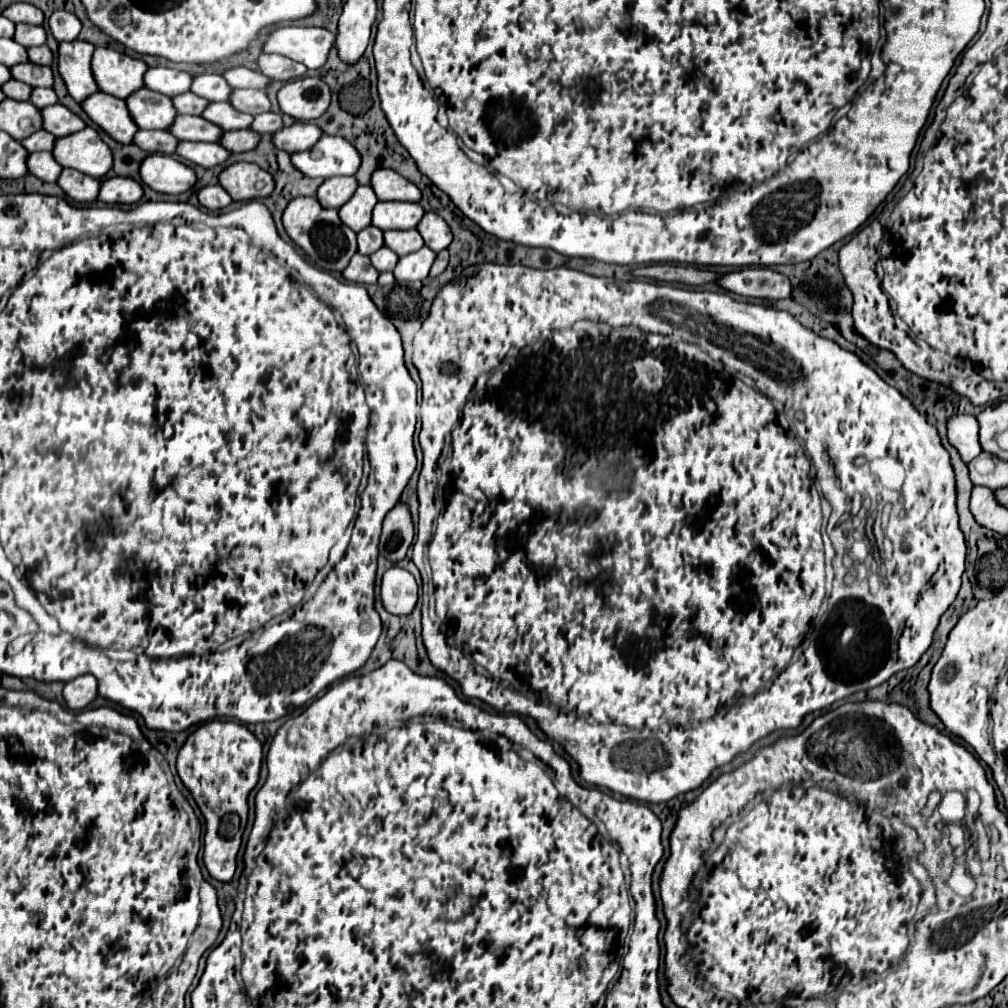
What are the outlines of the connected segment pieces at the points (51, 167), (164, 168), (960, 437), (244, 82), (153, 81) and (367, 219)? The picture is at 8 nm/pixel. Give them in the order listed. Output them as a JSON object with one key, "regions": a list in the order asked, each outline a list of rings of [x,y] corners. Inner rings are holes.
{"regions":[[[[31,153],[29,159],[27,159],[27,165],[29,165],[29,173],[33,173],[35,177],[39,177],[41,181],[47,181],[47,183],[53,183],[59,179],[63,167],[55,161],[53,153]]],[[[155,153],[145,157],[145,161],[141,163],[141,179],[159,193],[179,195],[195,185],[197,175],[189,165],[181,163],[179,159]]],[[[975,415],[951,417],[951,421],[947,421],[947,437],[965,463],[983,451],[979,445],[979,421]]],[[[233,67],[233,69],[227,69],[223,73],[223,77],[227,79],[227,83],[235,89],[267,89],[273,79],[263,75],[261,71],[251,71],[247,67]]],[[[151,67],[145,73],[145,87],[151,91],[159,91],[167,97],[187,93],[191,89],[191,83],[193,83],[193,75],[169,67]]],[[[369,185],[357,187],[353,197],[339,209],[341,221],[355,233],[371,225],[371,211],[377,203],[377,195]]]]}

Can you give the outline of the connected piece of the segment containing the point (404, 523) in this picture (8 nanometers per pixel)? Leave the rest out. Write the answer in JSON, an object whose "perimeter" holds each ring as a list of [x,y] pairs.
{"perimeter":[[[397,503],[383,521],[379,553],[389,561],[401,561],[413,541],[413,519],[407,503]]]}

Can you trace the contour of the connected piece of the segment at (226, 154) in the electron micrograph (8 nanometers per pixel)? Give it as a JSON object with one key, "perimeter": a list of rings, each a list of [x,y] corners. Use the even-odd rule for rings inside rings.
{"perimeter":[[[181,141],[177,155],[201,165],[201,167],[215,167],[225,163],[231,157],[231,151],[227,151],[221,143],[189,143],[189,141]]]}

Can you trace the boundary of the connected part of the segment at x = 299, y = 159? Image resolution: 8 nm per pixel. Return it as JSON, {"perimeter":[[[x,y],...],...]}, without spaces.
{"perimeter":[[[323,135],[311,151],[295,153],[291,161],[307,177],[329,179],[335,175],[355,175],[361,155],[347,139]]]}

